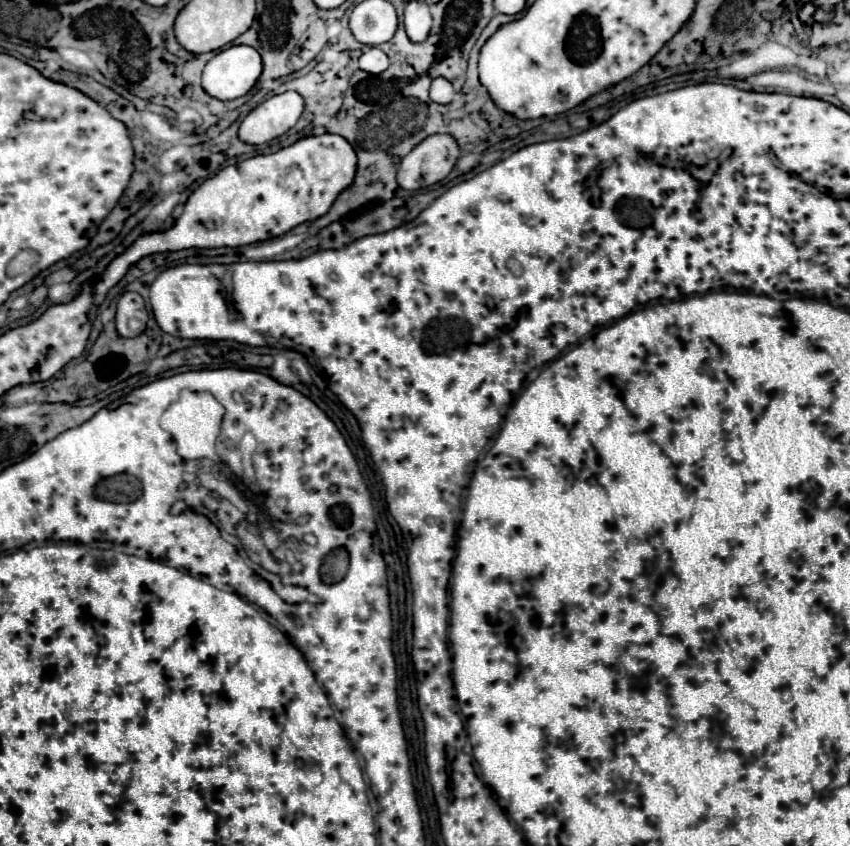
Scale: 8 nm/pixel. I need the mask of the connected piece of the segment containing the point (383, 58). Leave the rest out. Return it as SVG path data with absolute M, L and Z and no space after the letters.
M367 47L363 49L363 55L359 59L359 69L371 73L371 75L379 75L389 67L389 57L379 49L379 47Z

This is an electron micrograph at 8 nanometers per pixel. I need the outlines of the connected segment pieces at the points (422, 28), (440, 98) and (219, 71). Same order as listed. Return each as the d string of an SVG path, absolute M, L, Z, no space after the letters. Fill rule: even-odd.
M411 1L405 7L405 31L413 43L423 43L431 31L431 13L425 1Z
M443 77L433 79L433 83L431 83L431 99L435 103L447 105L447 103L453 101L453 97L455 97L455 89L447 79L443 79Z
M233 45L219 51L203 69L203 89L221 101L249 93L263 71L259 53L249 45Z

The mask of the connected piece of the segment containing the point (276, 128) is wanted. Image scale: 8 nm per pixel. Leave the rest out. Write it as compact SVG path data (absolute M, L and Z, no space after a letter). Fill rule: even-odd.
M295 91L269 97L243 119L239 127L239 139L251 145L261 145L281 137L299 121L303 105L303 97Z

